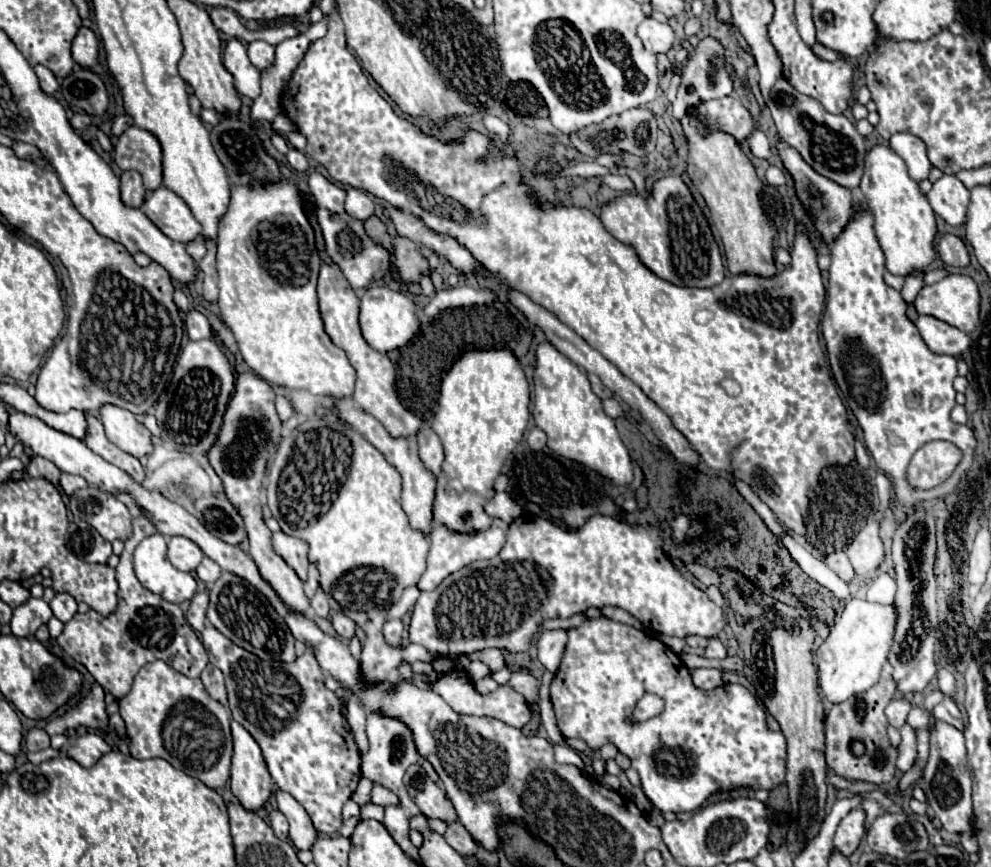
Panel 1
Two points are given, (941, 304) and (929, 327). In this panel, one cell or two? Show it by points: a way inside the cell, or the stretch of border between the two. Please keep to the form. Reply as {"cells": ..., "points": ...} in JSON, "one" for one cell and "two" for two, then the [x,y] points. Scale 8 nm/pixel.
{"cells":"two","points":[[919,315],[929,315],[933,318],[938,318],[949,324],[949,326],[954,326],[971,335]]}

